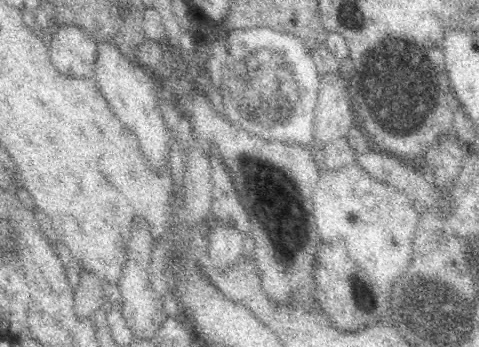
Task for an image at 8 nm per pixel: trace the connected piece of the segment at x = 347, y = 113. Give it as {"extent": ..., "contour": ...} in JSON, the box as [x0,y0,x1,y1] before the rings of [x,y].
{"extent":[314,72,354,140],"contour":[[[330,72],[320,80],[317,105],[315,108],[314,136],[318,140],[324,136],[346,136],[354,123],[352,102],[348,96],[348,86],[340,72]]]}

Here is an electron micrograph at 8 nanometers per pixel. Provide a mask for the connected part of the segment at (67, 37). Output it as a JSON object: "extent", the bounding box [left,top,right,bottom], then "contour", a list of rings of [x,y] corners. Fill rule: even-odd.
{"extent":[50,26,98,78],"contour":[[[70,26],[70,30],[60,30],[54,34],[50,54],[54,66],[68,76],[94,78],[98,44],[94,44],[92,36],[84,28]]]}

